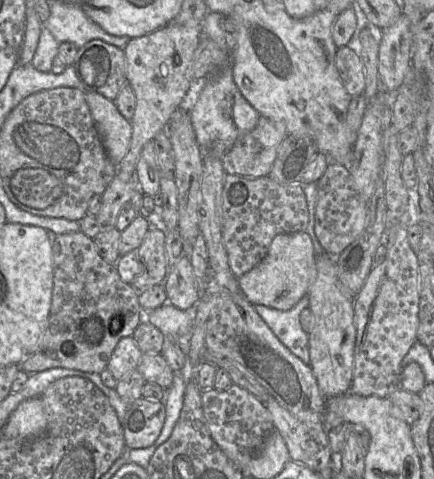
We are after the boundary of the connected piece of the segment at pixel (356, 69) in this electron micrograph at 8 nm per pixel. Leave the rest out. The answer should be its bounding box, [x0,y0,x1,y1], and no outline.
[335,45,365,97]

